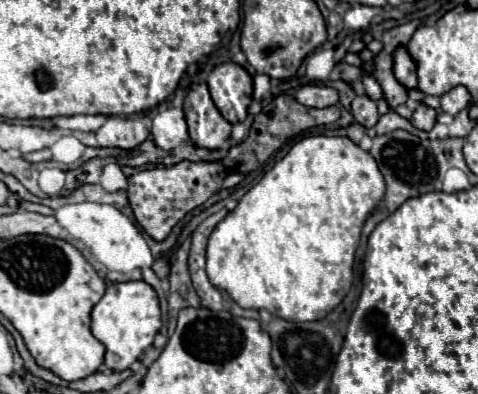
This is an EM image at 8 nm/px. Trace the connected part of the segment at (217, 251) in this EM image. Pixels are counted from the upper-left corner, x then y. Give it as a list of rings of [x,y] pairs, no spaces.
[[[311,135],[311,137],[303,137],[299,139],[289,153],[277,161],[265,175],[263,179],[253,185],[239,201],[239,205],[227,213],[227,217],[223,221],[219,221],[209,237],[207,243],[207,275],[211,279],[211,283],[229,293],[231,299],[241,305],[243,309],[267,309],[269,313],[285,319],[285,321],[317,321],[323,319],[327,313],[331,313],[341,301],[343,297],[349,293],[351,289],[351,281],[353,281],[353,259],[355,259],[355,251],[359,245],[359,235],[361,235],[361,227],[365,223],[365,219],[369,217],[369,213],[375,209],[375,205],[381,201],[385,193],[385,181],[383,175],[375,163],[375,159],[363,151],[357,143],[353,143],[349,137],[327,137],[327,135]]]

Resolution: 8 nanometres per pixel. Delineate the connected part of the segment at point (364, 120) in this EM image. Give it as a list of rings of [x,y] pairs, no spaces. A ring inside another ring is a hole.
[[[367,95],[353,99],[353,103],[351,103],[351,113],[353,113],[355,121],[361,123],[363,127],[373,127],[373,125],[379,121],[377,105],[375,105],[375,101],[369,99]]]

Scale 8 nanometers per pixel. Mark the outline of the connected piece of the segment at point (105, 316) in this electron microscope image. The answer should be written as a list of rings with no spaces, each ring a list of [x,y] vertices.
[[[127,281],[127,283],[109,283],[103,299],[93,307],[91,313],[91,333],[95,339],[99,339],[107,351],[105,351],[105,365],[113,371],[123,371],[129,369],[133,361],[141,357],[141,353],[153,345],[153,337],[161,329],[161,309],[159,309],[159,299],[153,287],[145,281]]]

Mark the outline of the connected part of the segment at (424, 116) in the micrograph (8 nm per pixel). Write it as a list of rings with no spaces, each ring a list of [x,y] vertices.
[[[419,103],[417,111],[413,113],[413,119],[411,123],[417,127],[417,129],[423,129],[423,131],[431,131],[433,125],[435,125],[435,117],[437,117],[437,111],[427,107],[425,103]]]

